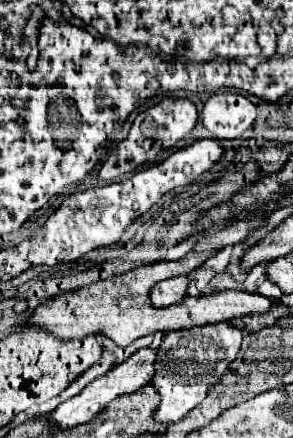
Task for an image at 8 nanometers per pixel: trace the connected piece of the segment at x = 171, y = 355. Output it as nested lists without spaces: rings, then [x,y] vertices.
[[[230,322],[206,324],[198,328],[186,328],[168,332],[164,342],[160,344],[160,356],[156,362],[156,390],[162,398],[160,408],[156,412],[156,420],[160,422],[176,422],[186,412],[190,412],[204,396],[208,388],[226,372],[228,364],[236,358],[242,344],[242,330],[232,326]]]

